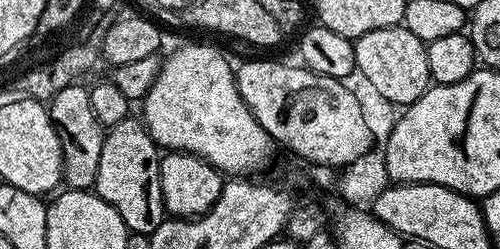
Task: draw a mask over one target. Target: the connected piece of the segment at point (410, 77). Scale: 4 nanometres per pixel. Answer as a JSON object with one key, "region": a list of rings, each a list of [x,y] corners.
{"region":[[[403,24],[391,28],[375,28],[375,32],[367,32],[363,36],[356,38],[353,43],[356,70],[363,72],[363,75],[367,76],[368,82],[376,87],[380,95],[385,96],[396,107],[410,106],[412,102],[419,100],[419,96],[423,96],[431,85],[429,69],[427,68],[426,45],[427,43],[419,40],[419,36],[413,35]]]}

